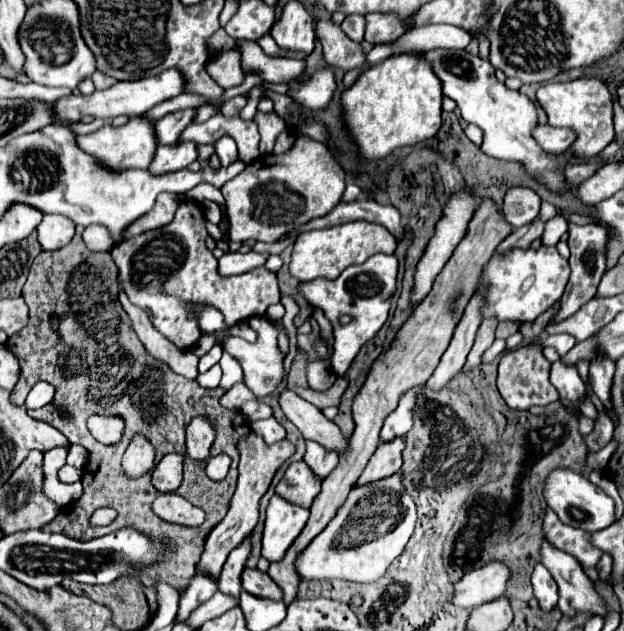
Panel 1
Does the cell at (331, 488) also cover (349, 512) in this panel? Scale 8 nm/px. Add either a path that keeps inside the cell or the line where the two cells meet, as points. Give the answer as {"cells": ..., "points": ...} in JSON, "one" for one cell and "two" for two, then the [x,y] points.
{"cells":"two","points":[[307,547],[312,542],[312,539],[319,535],[328,526],[328,523],[334,519],[338,509],[348,498],[352,487],[355,486]]}

